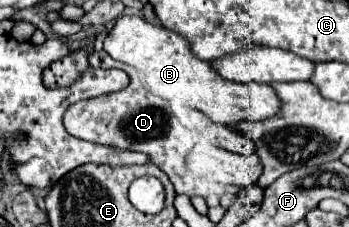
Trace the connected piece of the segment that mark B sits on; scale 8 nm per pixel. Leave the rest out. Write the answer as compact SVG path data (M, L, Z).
M121 16L115 28L105 38L103 48L113 60L121 60L137 68L147 78L147 86L153 94L159 94L167 100L179 100L195 110L201 110L215 124L233 126L243 120L259 122L265 118L273 118L281 110L281 100L277 98L277 92L267 84L243 84L221 78L213 70L211 62L205 62L191 52L183 36L163 26L153 26L139 16Z

